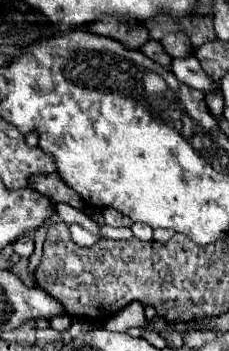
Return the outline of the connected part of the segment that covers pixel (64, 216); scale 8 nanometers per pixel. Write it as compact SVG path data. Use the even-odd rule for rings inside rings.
M56 203L56 205L54 205L54 211L56 211L56 213L60 215L60 219L62 219L64 223L68 223L68 225L78 223L78 225L82 225L84 229L96 233L96 235L100 233L100 227L98 227L94 221L90 221L82 211L78 211L78 209L74 209L74 207L66 205L66 203Z

